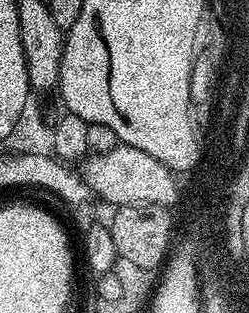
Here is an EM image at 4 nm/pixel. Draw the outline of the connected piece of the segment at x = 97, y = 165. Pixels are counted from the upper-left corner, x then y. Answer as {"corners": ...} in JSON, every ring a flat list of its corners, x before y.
{"corners":[[118,144,111,152,90,153,84,159,79,173,98,199,110,202,110,207,118,206,163,206,172,207,177,198,177,182,174,171,168,170,155,156,147,156,134,146]]}

